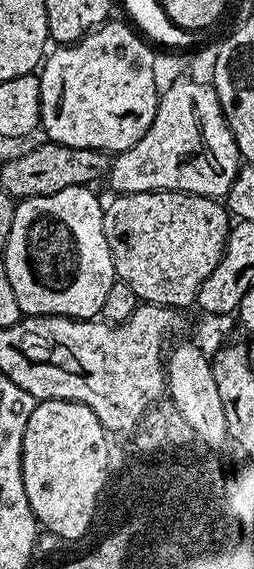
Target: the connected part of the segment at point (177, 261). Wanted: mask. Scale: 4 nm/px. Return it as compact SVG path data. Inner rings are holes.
M154 189L151 193L124 193L112 198L103 210L103 226L116 278L133 287L140 302L148 305L164 305L180 311L186 310L186 305L194 306L199 299L201 283L213 275L213 267L217 267L227 246L227 234L231 232L233 221L226 204L213 197L168 189Z

